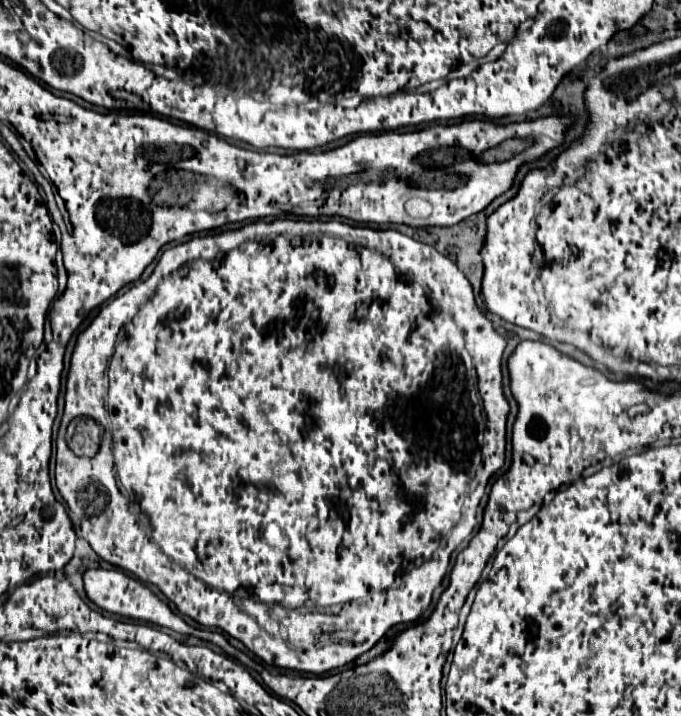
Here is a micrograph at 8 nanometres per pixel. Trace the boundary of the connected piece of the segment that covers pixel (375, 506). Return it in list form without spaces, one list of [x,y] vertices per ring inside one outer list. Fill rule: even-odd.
[[[288,217],[276,218],[274,222],[252,222],[240,230],[228,230],[220,234],[208,234],[208,236],[198,236],[192,238],[180,246],[168,248],[162,258],[158,260],[152,276],[142,282],[140,286],[132,286],[126,294],[116,296],[110,300],[98,316],[92,320],[92,324],[78,336],[76,348],[72,354],[70,370],[68,370],[68,382],[66,382],[66,408],[60,423],[58,436],[56,439],[56,469],[55,480],[62,498],[66,500],[70,514],[80,518],[82,522],[82,534],[94,548],[94,552],[122,568],[132,572],[138,580],[154,584],[162,590],[162,594],[176,604],[176,608],[196,620],[198,624],[206,628],[220,628],[224,634],[240,640],[250,652],[260,656],[266,664],[280,666],[280,668],[290,668],[298,672],[310,672],[310,674],[322,674],[334,668],[340,668],[344,664],[350,664],[356,660],[360,654],[368,652],[390,628],[396,624],[406,624],[414,622],[422,616],[422,612],[430,606],[432,594],[436,586],[440,586],[444,574],[448,572],[450,556],[452,552],[462,544],[464,538],[470,536],[470,532],[476,526],[476,508],[484,496],[486,484],[490,476],[504,466],[506,458],[506,418],[510,412],[508,400],[502,390],[502,354],[506,348],[506,338],[500,336],[492,322],[488,320],[481,310],[476,306],[474,292],[466,276],[458,270],[458,266],[440,254],[436,248],[422,244],[418,240],[412,240],[396,230],[373,229],[366,224],[349,225],[339,220],[320,221],[318,219],[306,220],[303,218],[294,219]],[[86,416],[90,420],[96,420],[98,424],[104,426],[104,438],[100,442],[100,450],[92,458],[88,456],[78,456],[70,446],[66,444],[66,428],[74,418]]]

